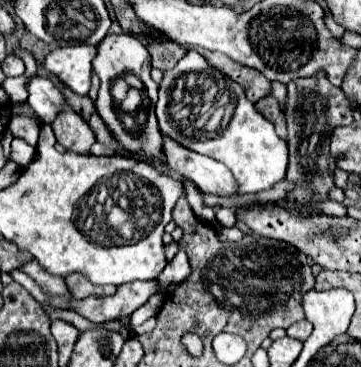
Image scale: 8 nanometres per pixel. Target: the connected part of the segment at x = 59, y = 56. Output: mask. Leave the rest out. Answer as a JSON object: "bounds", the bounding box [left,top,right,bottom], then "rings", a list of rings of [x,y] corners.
{"bounds":[43,45,97,95],"rings":[[[75,45],[75,47],[59,47],[53,49],[43,67],[47,73],[55,75],[65,87],[75,91],[77,95],[87,95],[91,89],[92,61],[97,55],[95,45]]]}

